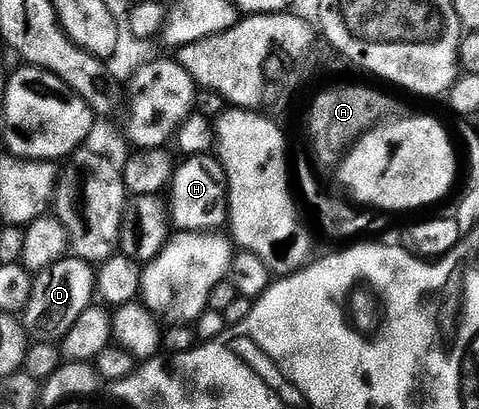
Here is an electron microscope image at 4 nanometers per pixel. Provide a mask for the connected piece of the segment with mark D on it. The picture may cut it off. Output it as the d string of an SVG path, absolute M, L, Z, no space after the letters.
M65 255L64 259L35 273L30 298L19 317L20 325L29 341L59 345L64 336L70 334L70 326L74 326L74 322L82 316L85 309L93 305L96 295L96 272L93 265L74 255Z

